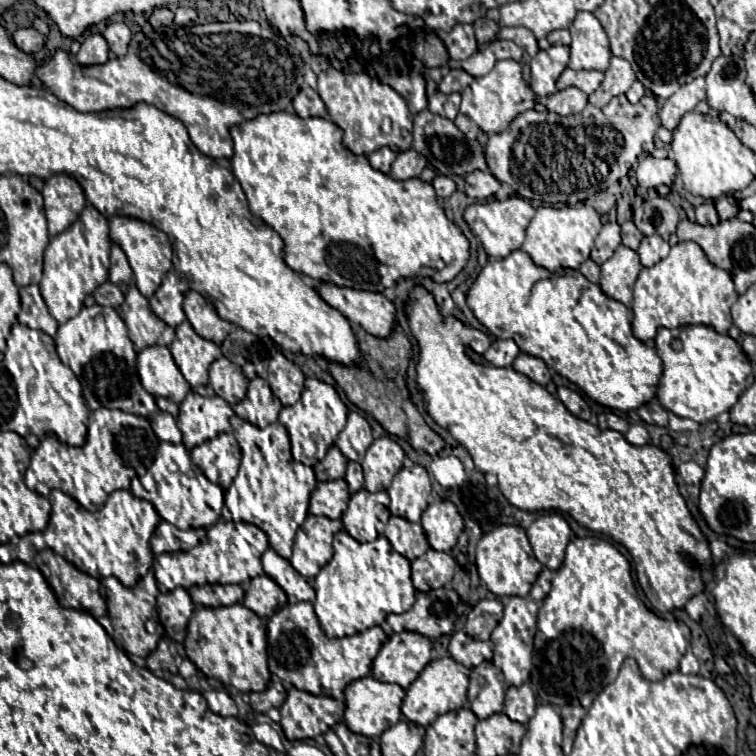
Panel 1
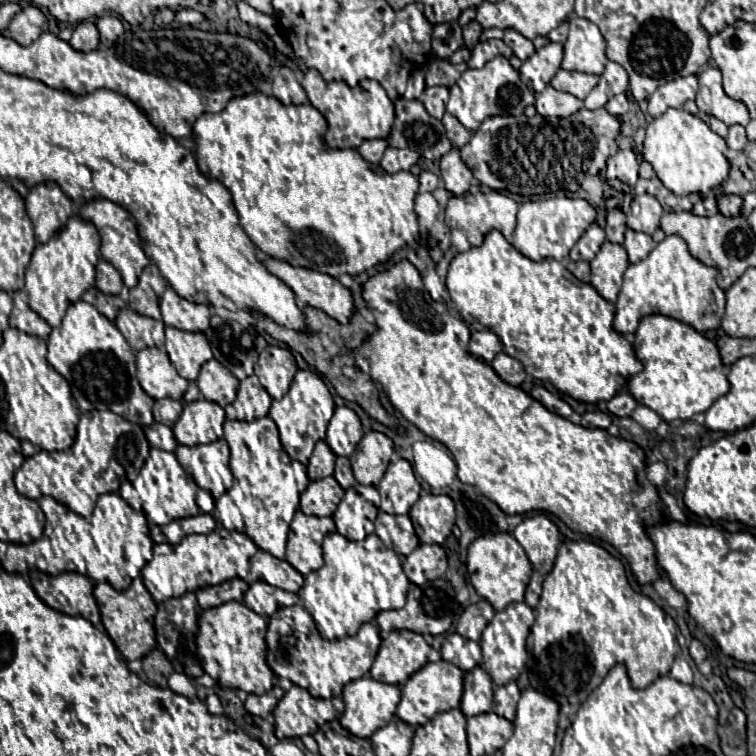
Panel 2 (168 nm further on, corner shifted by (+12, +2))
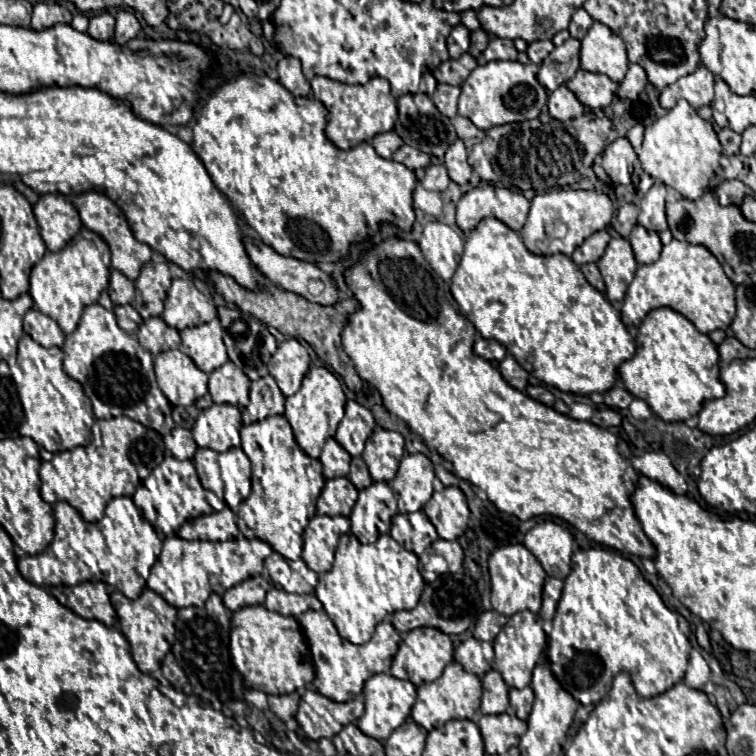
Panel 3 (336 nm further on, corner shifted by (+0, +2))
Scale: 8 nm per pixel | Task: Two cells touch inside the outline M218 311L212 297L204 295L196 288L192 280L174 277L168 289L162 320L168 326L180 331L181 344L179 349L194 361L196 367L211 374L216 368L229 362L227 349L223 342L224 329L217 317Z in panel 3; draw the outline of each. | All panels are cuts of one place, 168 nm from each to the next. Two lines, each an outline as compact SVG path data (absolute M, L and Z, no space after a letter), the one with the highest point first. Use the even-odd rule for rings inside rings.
M174 277L168 289L162 320L181 331L207 324L217 317L218 311L212 297L204 295L192 280Z
M218 317L201 326L184 328L180 331L182 343L179 349L194 361L198 369L209 375L229 362L223 333L224 329Z

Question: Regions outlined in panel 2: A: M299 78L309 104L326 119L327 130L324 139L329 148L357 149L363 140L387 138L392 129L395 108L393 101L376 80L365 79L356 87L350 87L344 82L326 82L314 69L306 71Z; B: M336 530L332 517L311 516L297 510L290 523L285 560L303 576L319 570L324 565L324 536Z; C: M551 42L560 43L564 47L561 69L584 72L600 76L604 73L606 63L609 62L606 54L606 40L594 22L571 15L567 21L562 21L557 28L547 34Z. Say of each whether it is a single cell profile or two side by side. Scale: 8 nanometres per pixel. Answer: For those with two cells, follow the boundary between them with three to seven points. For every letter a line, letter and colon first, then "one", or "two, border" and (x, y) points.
A: one
B: one
C: two, border (568, 20), (567, 37), (563, 45)

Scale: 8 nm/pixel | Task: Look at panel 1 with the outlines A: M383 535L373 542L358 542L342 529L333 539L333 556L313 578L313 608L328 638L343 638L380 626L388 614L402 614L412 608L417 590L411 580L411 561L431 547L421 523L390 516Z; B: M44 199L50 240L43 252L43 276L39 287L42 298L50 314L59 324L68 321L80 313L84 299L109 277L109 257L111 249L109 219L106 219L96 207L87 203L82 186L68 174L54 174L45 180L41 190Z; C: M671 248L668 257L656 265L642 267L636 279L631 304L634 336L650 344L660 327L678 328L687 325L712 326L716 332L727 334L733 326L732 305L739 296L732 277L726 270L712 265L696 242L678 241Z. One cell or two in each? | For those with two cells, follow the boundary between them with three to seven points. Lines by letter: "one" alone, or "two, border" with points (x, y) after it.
A: two, border (383, 534), (390, 545), (410, 561)
B: two, border (86, 202), (74, 221), (51, 237)
C: one

